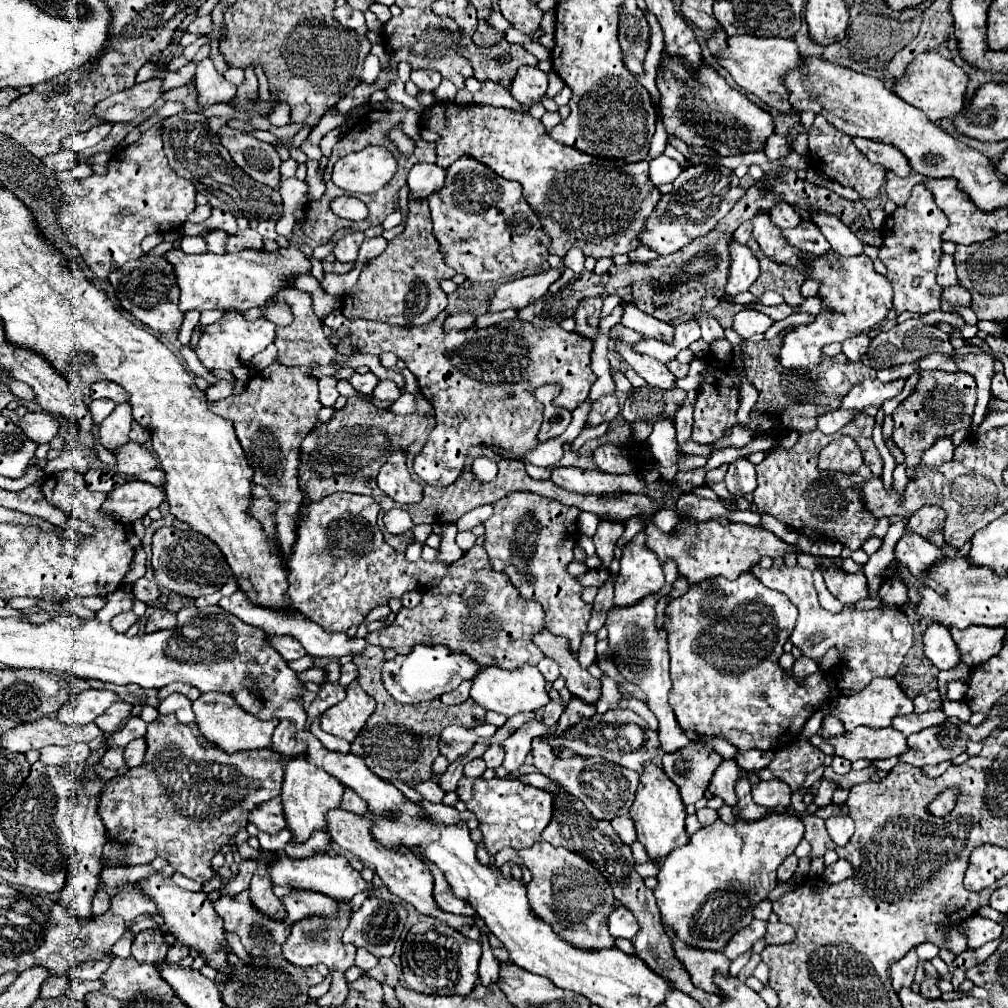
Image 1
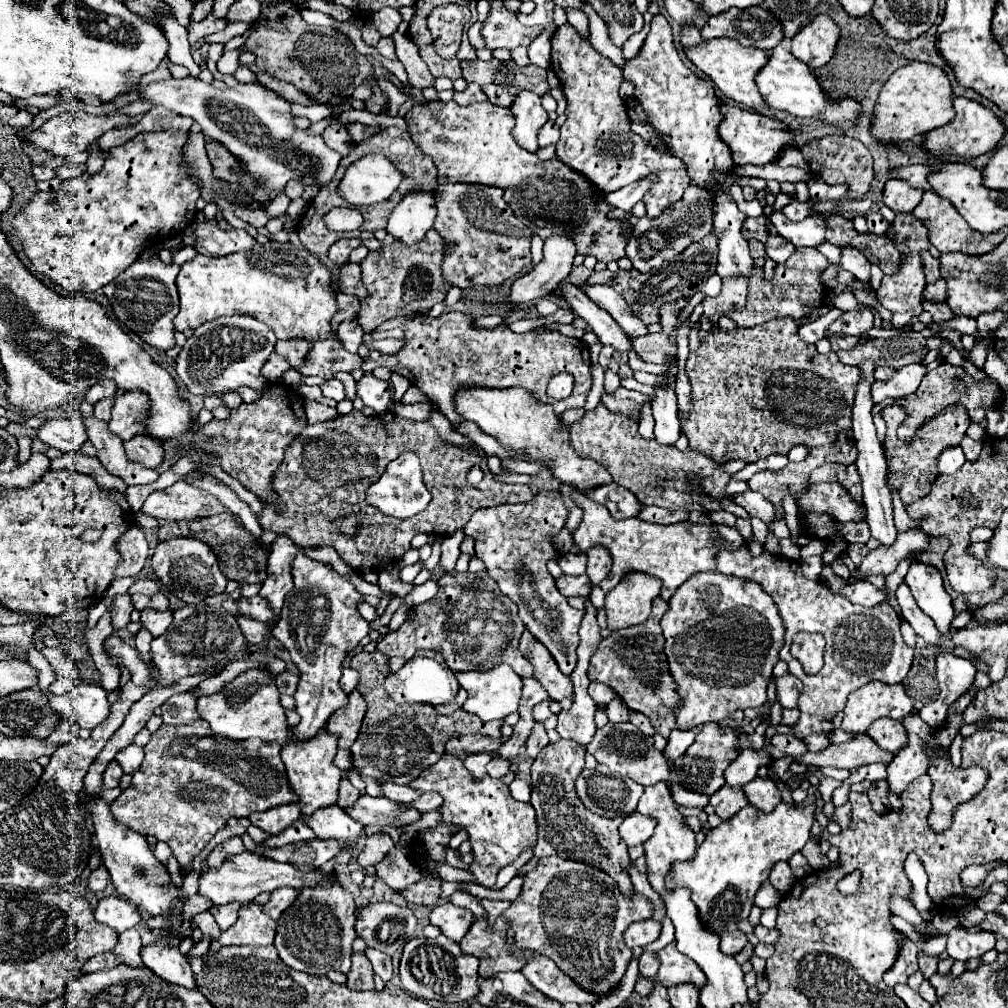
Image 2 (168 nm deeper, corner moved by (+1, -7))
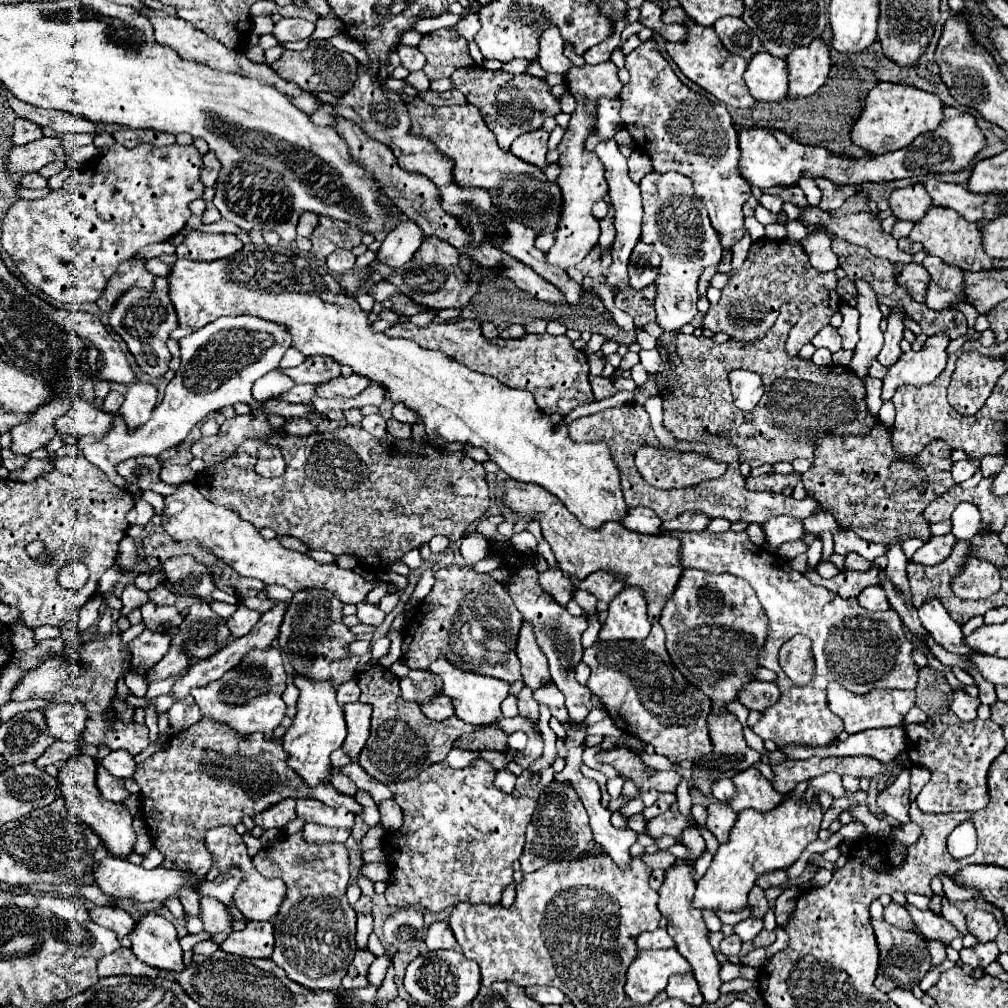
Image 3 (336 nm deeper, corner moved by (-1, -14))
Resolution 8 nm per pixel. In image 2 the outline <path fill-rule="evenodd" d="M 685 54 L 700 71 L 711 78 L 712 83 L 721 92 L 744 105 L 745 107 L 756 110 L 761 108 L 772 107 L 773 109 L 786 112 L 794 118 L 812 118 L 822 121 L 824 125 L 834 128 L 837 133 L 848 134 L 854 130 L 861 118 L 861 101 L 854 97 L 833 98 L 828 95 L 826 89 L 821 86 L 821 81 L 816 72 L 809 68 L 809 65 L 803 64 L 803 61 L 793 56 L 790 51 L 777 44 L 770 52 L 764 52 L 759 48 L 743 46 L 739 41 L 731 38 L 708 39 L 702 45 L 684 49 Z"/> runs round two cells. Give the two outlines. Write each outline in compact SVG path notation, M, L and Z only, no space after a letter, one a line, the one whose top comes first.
M731 38L708 39L702 45L685 48L684 50L690 61L705 75L708 75L714 86L720 89L725 96L752 110L770 107L764 101L755 81L759 70L763 69L765 64L768 63L768 52L759 48L743 46L739 41Z
M780 44L768 52L768 63L759 70L755 81L764 101L773 109L786 112L790 117L822 121L840 134L848 134L854 130L861 118L861 101L854 97L833 98L828 95L816 72Z

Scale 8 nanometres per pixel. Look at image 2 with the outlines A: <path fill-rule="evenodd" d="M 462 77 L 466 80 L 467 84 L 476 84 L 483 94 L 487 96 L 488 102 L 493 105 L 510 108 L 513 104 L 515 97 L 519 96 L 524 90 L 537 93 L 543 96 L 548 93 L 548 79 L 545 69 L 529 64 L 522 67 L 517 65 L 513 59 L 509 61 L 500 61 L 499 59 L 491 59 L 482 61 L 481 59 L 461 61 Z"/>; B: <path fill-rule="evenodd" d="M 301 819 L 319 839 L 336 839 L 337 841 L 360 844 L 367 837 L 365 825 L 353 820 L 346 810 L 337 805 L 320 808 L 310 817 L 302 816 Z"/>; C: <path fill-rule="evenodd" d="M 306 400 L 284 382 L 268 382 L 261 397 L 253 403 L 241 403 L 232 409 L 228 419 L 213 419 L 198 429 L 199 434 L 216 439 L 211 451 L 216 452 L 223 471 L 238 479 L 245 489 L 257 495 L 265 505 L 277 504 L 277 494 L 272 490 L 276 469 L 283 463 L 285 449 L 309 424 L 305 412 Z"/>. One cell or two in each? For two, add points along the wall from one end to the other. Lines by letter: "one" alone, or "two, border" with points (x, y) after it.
A: one
B: one
C: one

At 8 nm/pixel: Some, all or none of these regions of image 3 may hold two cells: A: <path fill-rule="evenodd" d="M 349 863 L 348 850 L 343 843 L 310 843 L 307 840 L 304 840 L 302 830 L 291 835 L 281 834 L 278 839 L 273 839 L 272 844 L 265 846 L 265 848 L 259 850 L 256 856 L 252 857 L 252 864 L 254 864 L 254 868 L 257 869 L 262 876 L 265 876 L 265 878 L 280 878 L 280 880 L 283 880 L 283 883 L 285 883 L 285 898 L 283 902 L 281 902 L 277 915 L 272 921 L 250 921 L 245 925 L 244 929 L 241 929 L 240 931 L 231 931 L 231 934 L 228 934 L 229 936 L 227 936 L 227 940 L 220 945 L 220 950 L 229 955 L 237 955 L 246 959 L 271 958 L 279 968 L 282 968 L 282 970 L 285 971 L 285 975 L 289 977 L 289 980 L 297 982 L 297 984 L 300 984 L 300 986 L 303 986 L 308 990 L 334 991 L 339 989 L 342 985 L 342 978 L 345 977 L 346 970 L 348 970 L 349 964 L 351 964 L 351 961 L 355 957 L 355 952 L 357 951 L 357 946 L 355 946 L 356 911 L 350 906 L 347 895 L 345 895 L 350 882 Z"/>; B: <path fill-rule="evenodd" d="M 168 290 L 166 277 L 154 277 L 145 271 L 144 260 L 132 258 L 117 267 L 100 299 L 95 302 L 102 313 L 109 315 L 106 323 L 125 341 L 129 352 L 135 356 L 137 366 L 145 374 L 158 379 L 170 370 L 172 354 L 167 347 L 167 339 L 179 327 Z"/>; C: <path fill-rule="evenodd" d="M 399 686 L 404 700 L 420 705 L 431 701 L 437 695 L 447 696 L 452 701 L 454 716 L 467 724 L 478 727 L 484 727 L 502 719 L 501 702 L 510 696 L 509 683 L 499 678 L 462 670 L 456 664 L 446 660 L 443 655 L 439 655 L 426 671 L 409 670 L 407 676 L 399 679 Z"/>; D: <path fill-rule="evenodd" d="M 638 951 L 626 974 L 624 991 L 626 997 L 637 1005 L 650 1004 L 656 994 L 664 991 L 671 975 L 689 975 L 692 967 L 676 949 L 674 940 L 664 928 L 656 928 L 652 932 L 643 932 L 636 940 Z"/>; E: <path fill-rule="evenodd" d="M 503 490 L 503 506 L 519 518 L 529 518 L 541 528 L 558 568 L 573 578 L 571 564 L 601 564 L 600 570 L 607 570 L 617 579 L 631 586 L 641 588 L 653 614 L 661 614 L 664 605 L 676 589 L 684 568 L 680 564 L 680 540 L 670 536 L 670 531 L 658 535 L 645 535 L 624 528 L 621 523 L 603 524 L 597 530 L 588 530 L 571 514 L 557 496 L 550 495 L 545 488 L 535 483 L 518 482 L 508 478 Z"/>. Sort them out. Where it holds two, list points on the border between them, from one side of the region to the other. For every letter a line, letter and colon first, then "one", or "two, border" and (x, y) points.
A: two, border (272, 921), (274, 943), (271, 957)
B: two, border (156, 277), (151, 288), (131, 287), (127, 290), (112, 306), (109, 315)
C: two, border (425, 671), (432, 673), (438, 679), (438, 694)
D: two, border (675, 948), (644, 949), (638, 951)
E: one

